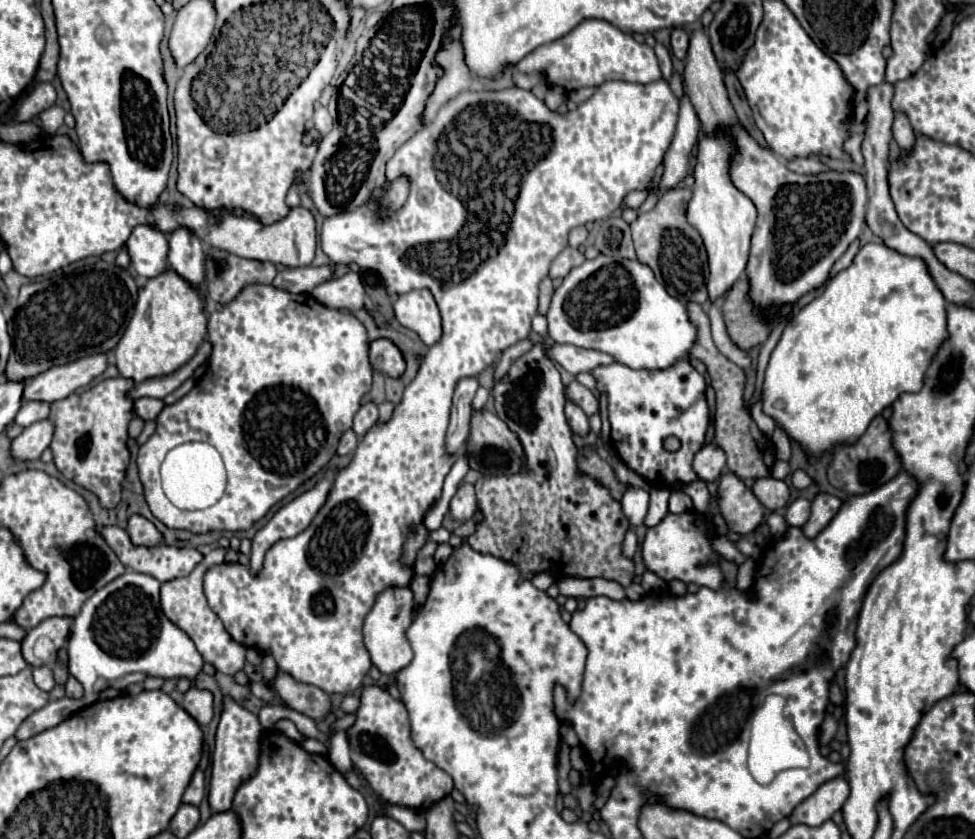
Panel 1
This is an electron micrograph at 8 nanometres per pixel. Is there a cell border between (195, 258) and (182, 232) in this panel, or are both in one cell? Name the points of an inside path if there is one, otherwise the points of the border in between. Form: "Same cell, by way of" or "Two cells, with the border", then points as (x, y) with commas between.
Same cell, by way of (192, 266), (183, 269)

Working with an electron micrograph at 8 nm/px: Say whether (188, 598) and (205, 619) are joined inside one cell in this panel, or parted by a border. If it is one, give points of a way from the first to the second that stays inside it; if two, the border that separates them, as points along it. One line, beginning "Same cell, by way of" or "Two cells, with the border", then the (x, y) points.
Same cell, by way of (196, 609)

